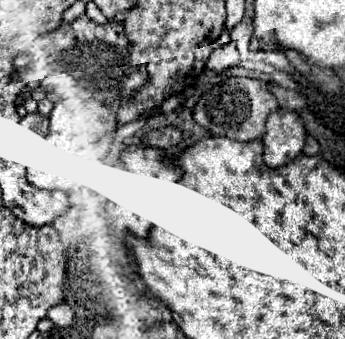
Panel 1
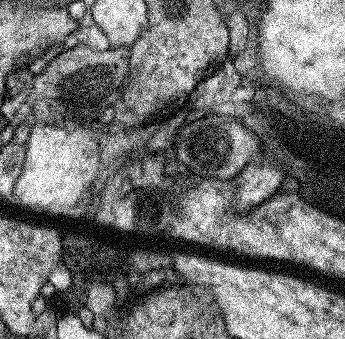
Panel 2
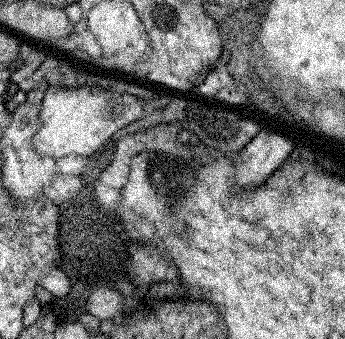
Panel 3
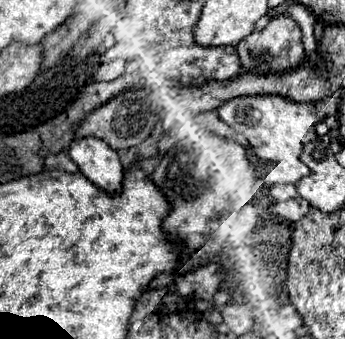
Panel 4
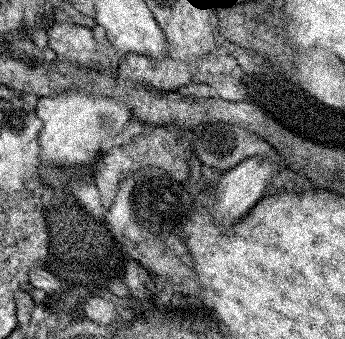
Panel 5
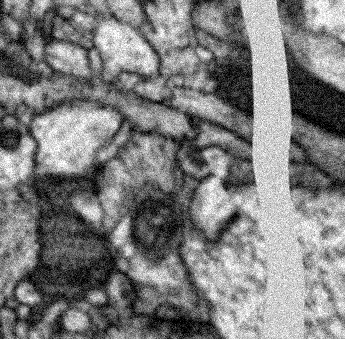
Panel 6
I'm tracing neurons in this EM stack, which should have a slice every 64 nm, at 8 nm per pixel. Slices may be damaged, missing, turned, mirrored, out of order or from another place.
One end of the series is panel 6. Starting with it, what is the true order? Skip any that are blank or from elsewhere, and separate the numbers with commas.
6, 5, 4, 3, 2, 1

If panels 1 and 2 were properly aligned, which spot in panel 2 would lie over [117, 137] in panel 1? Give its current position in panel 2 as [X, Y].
[99, 178]

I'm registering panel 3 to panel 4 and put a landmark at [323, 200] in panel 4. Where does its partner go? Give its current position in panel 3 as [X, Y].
[27, 176]

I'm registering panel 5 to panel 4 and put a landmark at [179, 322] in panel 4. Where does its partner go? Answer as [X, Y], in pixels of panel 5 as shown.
[164, 323]

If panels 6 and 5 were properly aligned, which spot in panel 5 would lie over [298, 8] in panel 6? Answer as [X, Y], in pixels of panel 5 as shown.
[290, 19]

